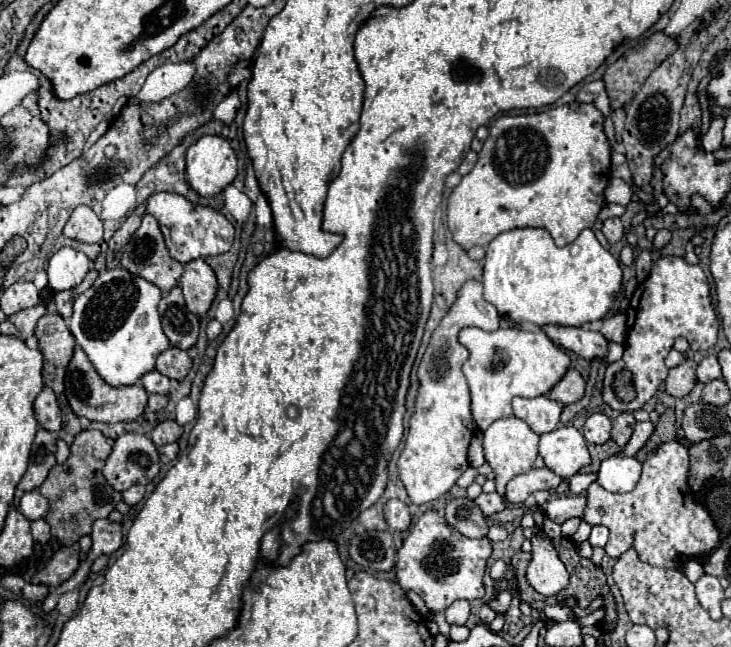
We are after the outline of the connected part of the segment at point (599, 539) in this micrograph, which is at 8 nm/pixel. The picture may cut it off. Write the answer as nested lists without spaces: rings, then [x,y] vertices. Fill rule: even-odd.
[[[593,526],[591,536],[589,536],[589,544],[591,544],[593,548],[595,548],[595,546],[603,548],[603,546],[607,544],[607,540],[609,540],[609,530],[607,530],[605,526]]]

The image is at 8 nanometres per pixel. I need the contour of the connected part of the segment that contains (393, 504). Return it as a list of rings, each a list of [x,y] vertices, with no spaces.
[[[389,500],[385,504],[385,520],[389,524],[391,532],[403,532],[411,526],[411,512],[409,506],[403,504],[401,500]]]

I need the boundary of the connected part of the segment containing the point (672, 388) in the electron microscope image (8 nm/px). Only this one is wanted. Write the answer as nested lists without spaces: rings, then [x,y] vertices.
[[[685,360],[683,364],[671,368],[669,376],[665,380],[667,394],[671,394],[673,398],[687,396],[693,390],[693,386],[697,384],[697,380],[695,380],[695,368],[697,368],[697,364],[693,360]]]

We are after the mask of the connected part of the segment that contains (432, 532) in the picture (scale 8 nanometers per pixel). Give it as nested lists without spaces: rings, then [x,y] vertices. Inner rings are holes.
[[[435,510],[425,512],[417,524],[411,528],[409,536],[403,540],[403,546],[397,552],[395,574],[403,590],[417,592],[429,610],[445,610],[459,598],[477,598],[483,596],[481,564],[487,564],[491,556],[491,542],[487,538],[471,540],[451,528],[443,516]]]

